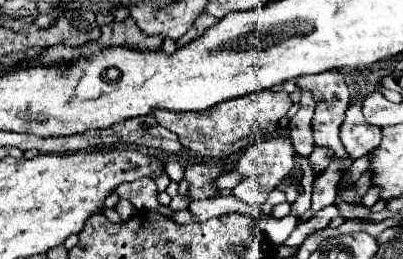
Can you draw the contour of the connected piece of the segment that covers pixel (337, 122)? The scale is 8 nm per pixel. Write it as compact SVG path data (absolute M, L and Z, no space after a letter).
M330 70L330 72L322 72L322 74L310 74L310 76L302 76L296 80L296 84L302 88L302 90L308 90L312 92L312 98L316 102L316 112L314 112L314 118L312 118L312 130L314 130L314 144L316 146L328 146L334 150L334 158L336 160L344 160L344 172L348 170L348 166L352 164L348 160L348 154L338 138L338 132L340 132L340 126L344 122L344 112L348 108L348 100L350 100L350 90L348 90L348 84L344 80L344 76L338 72L338 70Z

